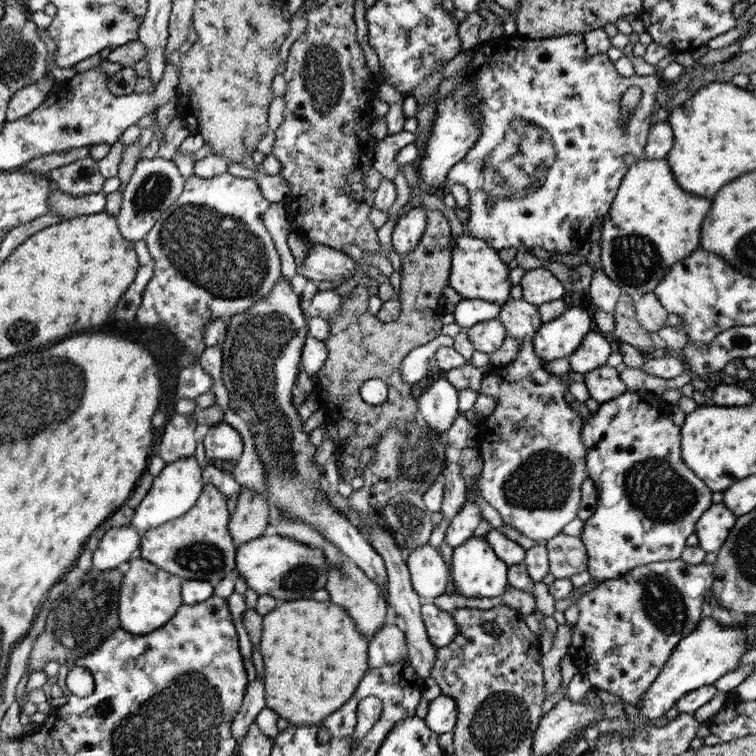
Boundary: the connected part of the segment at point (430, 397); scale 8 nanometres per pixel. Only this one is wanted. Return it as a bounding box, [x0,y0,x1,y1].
[417,376,459,434]

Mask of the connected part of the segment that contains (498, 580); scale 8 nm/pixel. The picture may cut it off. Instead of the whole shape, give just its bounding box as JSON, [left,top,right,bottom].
[452,535,508,598]

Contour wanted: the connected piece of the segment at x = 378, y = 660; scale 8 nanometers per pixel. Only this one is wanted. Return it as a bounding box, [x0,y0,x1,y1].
[369,618,407,668]

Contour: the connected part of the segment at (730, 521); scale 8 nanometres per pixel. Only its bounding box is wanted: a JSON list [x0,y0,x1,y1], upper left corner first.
[695,502,738,553]

